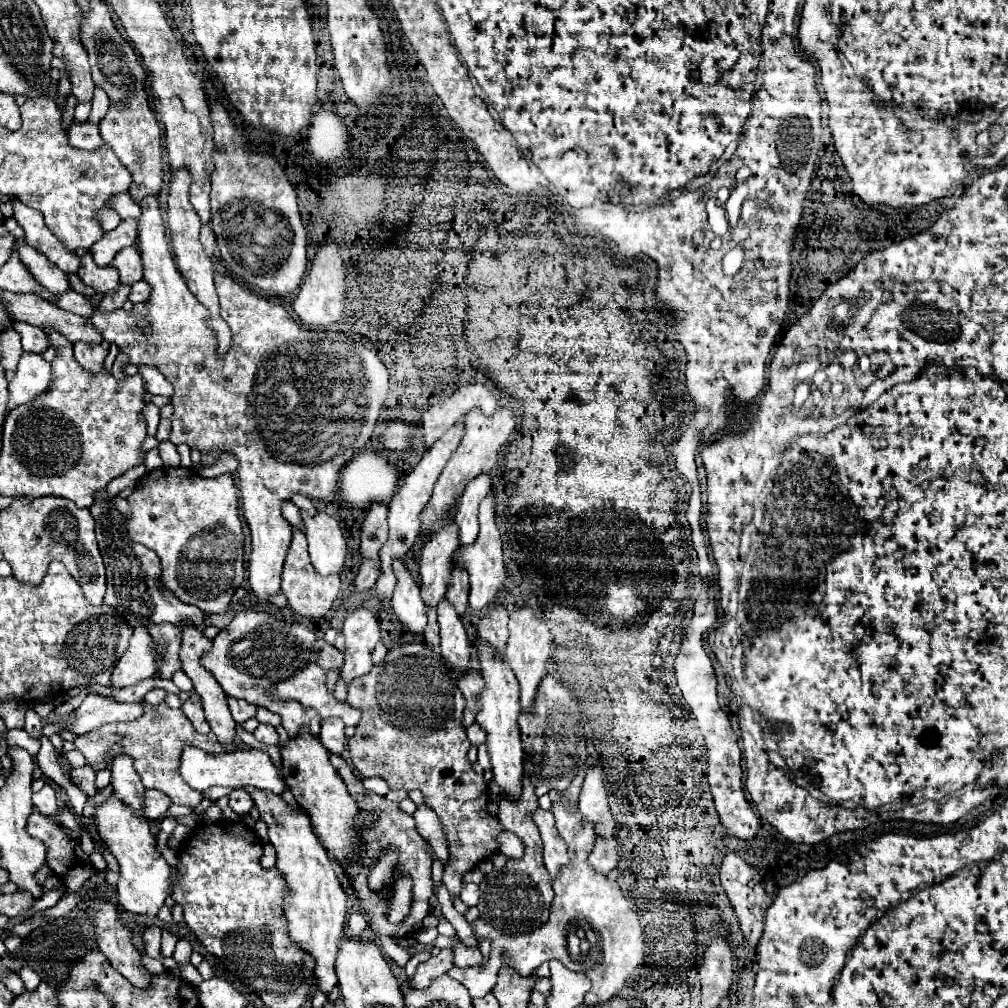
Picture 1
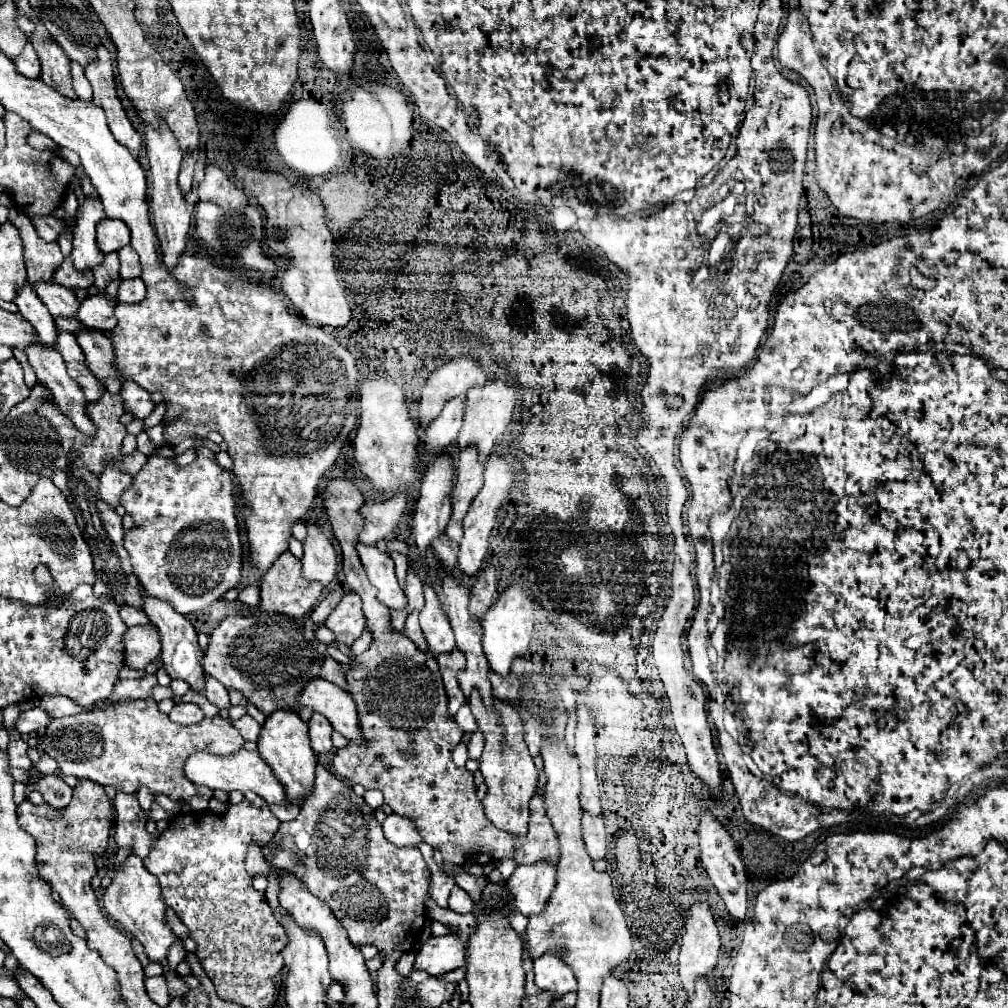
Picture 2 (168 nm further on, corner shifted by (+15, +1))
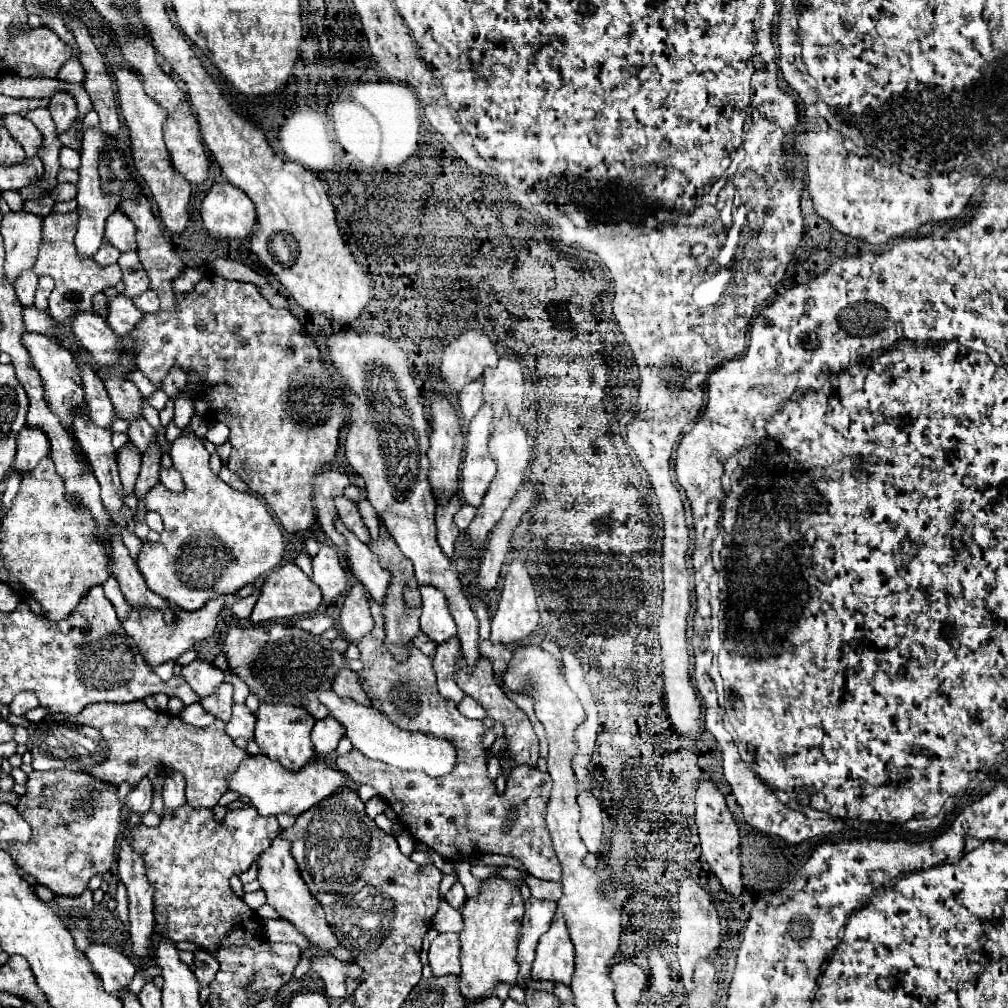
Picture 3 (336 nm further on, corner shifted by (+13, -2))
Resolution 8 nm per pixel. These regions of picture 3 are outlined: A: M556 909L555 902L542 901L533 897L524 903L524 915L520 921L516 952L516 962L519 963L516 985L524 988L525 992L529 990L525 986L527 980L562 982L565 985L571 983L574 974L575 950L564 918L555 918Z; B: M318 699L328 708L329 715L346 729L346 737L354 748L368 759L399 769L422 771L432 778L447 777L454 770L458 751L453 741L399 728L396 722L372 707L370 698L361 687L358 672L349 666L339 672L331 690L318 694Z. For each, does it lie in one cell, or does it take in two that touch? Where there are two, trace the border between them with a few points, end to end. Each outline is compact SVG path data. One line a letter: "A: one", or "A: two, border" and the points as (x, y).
A: two, border (554, 917), (547, 929), (538, 938), (535, 955), (531, 963), (531, 973), (538, 980)
B: two, border (332, 688), (338, 695), (350, 697), (362, 705), (371, 706)

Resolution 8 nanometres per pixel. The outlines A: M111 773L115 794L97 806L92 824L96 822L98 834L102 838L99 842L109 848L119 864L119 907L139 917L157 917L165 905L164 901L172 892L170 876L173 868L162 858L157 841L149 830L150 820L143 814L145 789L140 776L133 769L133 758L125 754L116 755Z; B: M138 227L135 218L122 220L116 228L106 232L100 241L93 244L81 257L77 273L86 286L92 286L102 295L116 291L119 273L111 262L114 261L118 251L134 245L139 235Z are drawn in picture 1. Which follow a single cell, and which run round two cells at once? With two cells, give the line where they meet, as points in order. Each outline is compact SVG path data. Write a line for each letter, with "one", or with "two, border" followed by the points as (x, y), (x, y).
A: two, border (114, 794), (130, 810), (144, 817)
B: two, border (89, 249), (92, 258), (98, 264), (110, 265)

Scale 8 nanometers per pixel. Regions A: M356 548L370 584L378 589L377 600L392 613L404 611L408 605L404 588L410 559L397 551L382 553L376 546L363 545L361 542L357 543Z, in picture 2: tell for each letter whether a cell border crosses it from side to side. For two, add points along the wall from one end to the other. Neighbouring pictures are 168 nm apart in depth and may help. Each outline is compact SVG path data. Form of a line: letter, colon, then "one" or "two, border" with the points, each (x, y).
A: two, border (389, 553), (388, 555), (394, 564), (396, 582), (403, 591)

